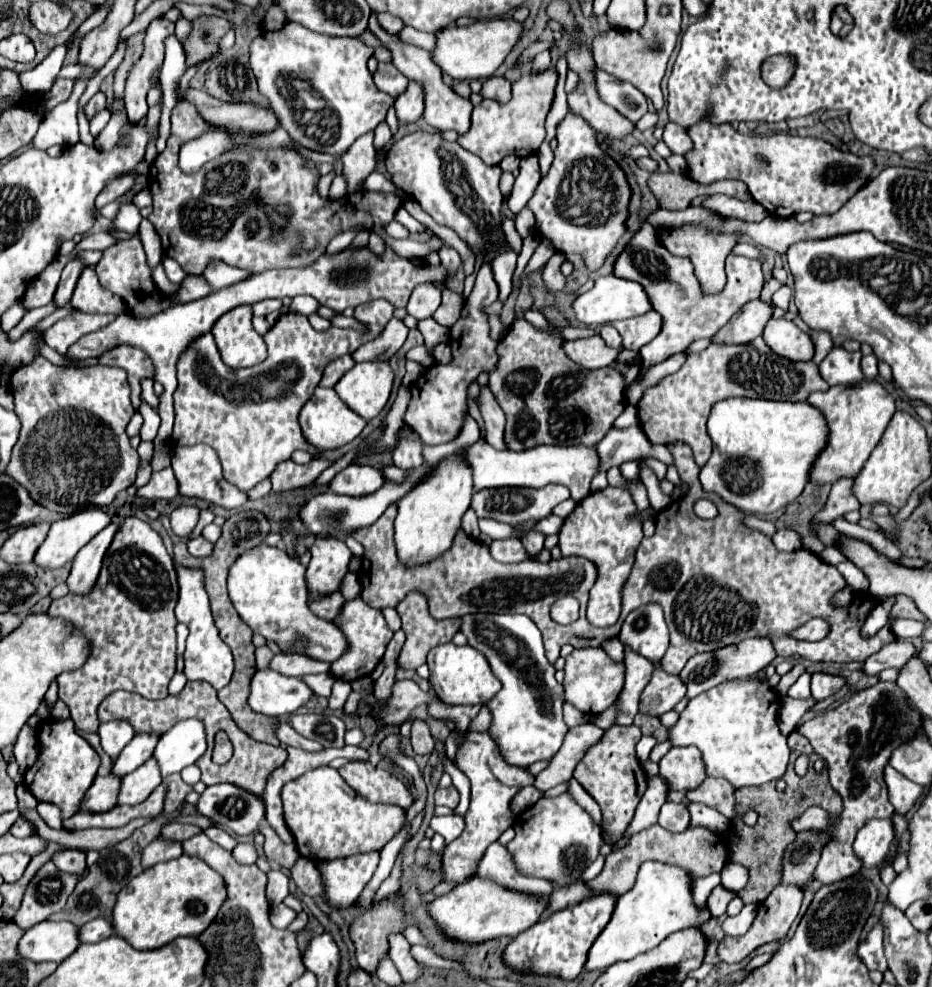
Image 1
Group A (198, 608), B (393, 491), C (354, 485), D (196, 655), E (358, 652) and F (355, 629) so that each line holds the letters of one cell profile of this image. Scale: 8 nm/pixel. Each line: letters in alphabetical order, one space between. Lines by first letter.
A D
B
C
E F

